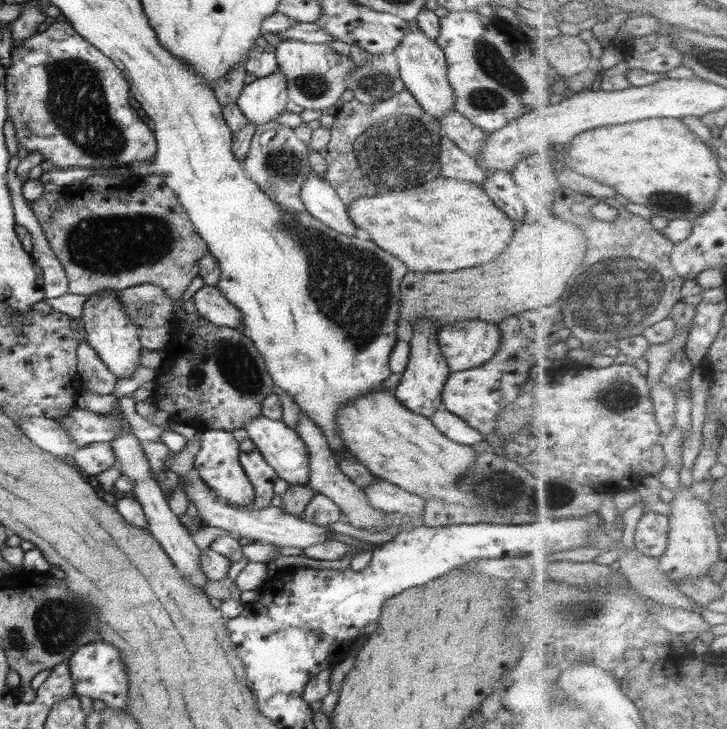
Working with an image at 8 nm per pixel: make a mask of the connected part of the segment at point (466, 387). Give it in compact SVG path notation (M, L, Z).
M560 304L548 308L540 307L539 309L525 310L502 320L502 324L500 324L500 344L494 357L480 366L468 370L451 371L448 375L442 389L443 409L451 414L456 414L485 437L487 433L495 432L496 416L506 405L514 401L518 395L529 387L530 369L539 367L544 373L548 373L555 363L554 357L559 350L576 343L577 337L574 331L568 328L567 320Z

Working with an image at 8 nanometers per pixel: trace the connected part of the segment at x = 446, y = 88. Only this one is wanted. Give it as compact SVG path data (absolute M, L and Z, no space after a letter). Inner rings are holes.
M416 20L407 24L408 31L393 52L400 68L399 76L405 89L416 98L422 109L438 120L442 115L446 115L446 111L454 109L454 103L456 103L453 89L447 80L446 55L435 40L420 31Z

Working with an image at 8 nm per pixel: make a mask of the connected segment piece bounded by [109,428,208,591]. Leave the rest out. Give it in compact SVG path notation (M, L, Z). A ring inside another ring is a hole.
M123 428L113 440L109 441L109 444L114 452L116 469L121 472L122 476L127 476L134 482L131 494L143 506L144 516L148 520L148 532L160 543L167 556L173 560L175 566L181 570L182 575L188 579L188 583L204 591L204 583L208 581L208 578L198 569L200 549L192 539L192 534L188 532L187 527L180 522L179 516L172 512L168 506L168 494L162 492L159 483L153 478L148 458L141 448L141 441L138 440L133 432Z

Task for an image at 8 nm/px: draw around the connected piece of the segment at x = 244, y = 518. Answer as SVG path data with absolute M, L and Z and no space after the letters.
M197 432L196 436L188 442L187 446L179 452L170 451L163 459L165 469L176 472L179 482L182 482L182 488L188 497L190 503L195 504L202 518L203 525L222 528L226 532L232 532L234 535L248 538L252 541L270 543L280 548L295 547L307 548L307 546L332 541L336 538L342 539L336 532L330 531L326 525L316 525L304 522L300 517L284 513L280 507L270 505L263 509L254 509L250 507L236 507L221 500L198 476L195 471L194 462L199 452L199 436L202 432Z

